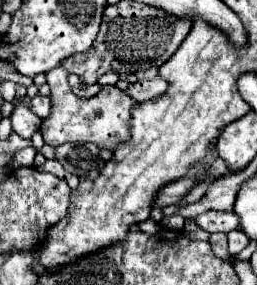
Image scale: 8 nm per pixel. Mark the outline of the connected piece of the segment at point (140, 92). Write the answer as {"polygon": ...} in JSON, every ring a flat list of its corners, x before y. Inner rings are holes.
{"polygon":[[155,77,155,79,147,79,147,81,137,81,137,83,129,85,125,91,129,95,133,95,133,99,137,99,137,103,143,103,143,101,163,95,167,89,169,89,169,83,163,77]]}

